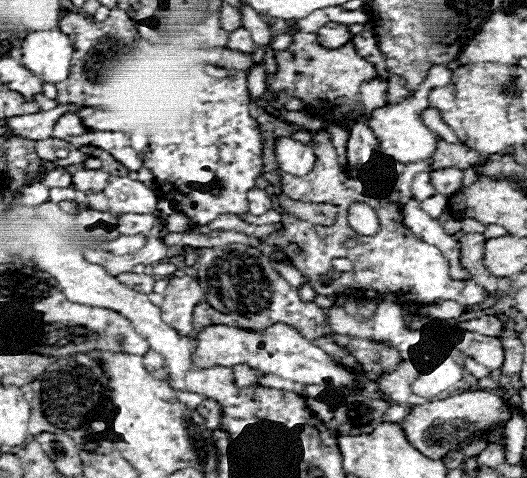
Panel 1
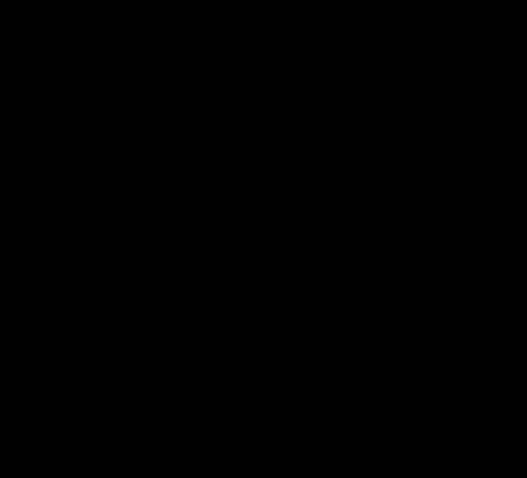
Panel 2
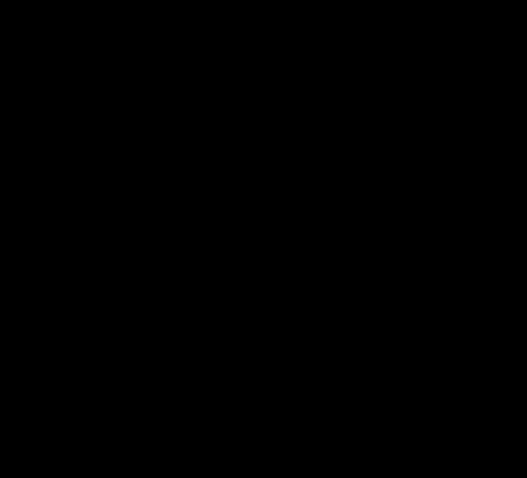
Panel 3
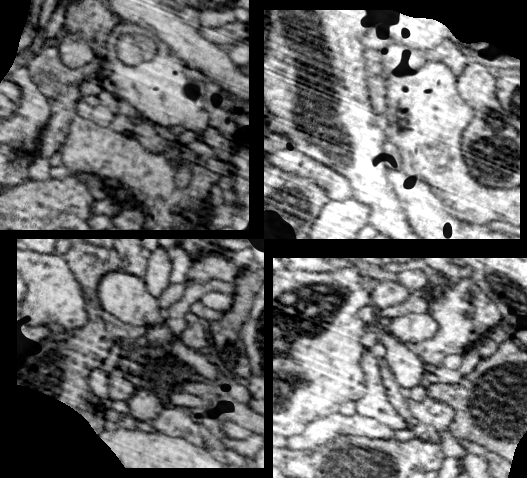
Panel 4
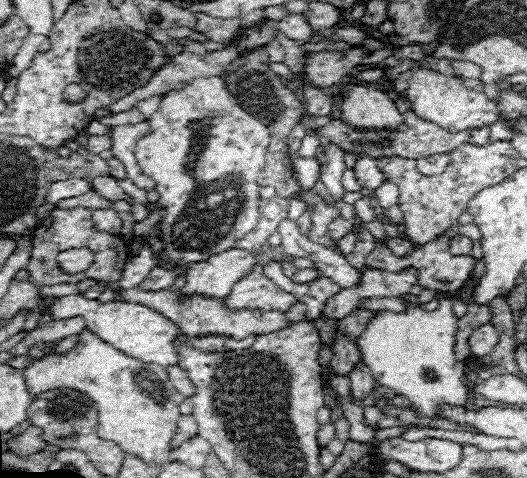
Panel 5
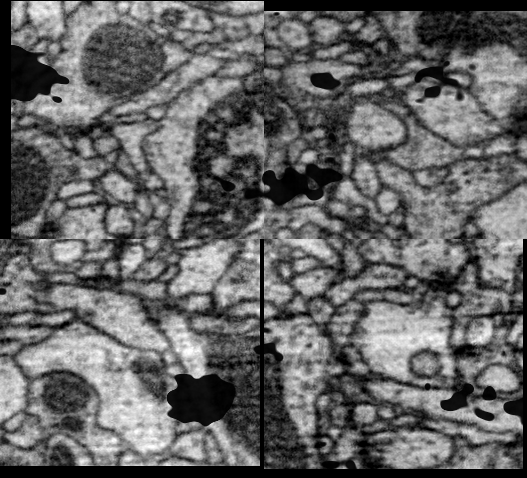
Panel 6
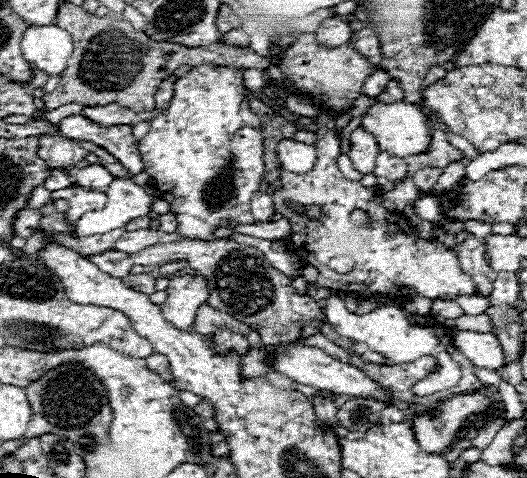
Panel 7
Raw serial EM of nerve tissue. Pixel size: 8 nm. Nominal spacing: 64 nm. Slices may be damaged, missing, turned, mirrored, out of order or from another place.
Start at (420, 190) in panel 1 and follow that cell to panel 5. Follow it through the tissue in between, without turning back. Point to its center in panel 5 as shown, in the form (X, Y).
(428, 166)

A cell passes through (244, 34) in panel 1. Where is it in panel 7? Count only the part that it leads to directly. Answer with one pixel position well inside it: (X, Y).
(238, 37)

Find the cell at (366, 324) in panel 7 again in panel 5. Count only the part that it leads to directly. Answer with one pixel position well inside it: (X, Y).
(398, 347)

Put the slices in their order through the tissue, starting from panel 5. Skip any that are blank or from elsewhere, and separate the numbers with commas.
5, 6, 4, 7, 1

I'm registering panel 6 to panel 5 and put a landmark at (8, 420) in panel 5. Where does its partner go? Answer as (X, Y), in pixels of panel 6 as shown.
(4, 408)

